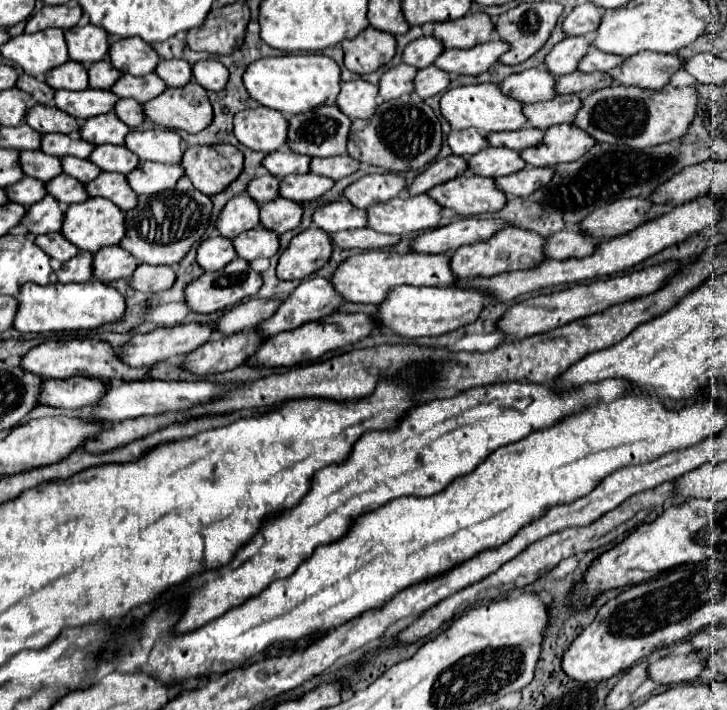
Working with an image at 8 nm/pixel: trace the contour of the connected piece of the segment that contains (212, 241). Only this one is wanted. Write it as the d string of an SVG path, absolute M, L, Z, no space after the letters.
M209 236L205 238L197 248L197 264L205 272L217 272L219 268L225 268L235 258L235 250L231 240L223 236Z

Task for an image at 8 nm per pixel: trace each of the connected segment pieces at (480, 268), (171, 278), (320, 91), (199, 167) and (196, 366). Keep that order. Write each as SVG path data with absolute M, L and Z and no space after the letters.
M507 226L503 232L497 232L491 240L479 240L479 244L465 244L455 250L451 256L451 270L459 280L473 276L495 276L519 268L535 268L543 260L543 244L545 238L531 230L521 230L517 226Z
M139 264L131 276L131 288L139 292L163 292L169 290L175 282L175 270L171 266L151 266Z
M285 54L275 58L259 58L251 66L247 66L243 84L247 94L261 106L293 116L311 108L319 108L323 104L335 104L341 84L341 72L335 60L323 54Z
M189 146L183 152L181 166L191 184L207 194L219 194L225 190L243 170L243 156L235 146Z
M239 332L233 336L221 336L219 340L209 340L207 344L195 348L187 354L181 368L195 376L209 376L233 370L241 366L263 342L257 332Z

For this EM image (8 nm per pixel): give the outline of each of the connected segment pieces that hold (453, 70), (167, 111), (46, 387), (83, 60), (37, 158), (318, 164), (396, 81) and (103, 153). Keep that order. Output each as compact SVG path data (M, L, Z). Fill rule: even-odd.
M495 38L471 50L443 50L433 64L441 70L447 70L449 74L477 76L481 72L487 72L497 62L497 58L507 50L507 44Z
M189 82L185 88L167 88L157 98L145 102L143 106L145 118L155 122L157 126L169 130L185 130L191 134L201 132L211 124L213 108L209 96L195 82ZM183 124L183 126L173 126ZM197 124L197 126L187 126Z
M71 376L67 380L43 380L43 388L39 390L39 404L77 410L95 404L95 400L103 396L105 386L107 384L95 378L83 376Z
M87 24L83 28L69 28L65 32L65 40L69 48L69 58L83 66L103 60L109 52L107 32L103 32L103 28L95 28L93 24Z
M31 150L31 152L21 152L19 154L19 164L23 168L25 176L37 178L41 182L47 182L55 176L59 176L61 170L61 162L55 156L45 156L39 150Z
M331 156L331 158L313 158L311 160L311 172L323 174L331 180L341 180L343 176L349 176L357 170L359 162L351 156Z
M399 64L395 68L389 68L379 78L379 98L381 100L395 100L405 94L411 94L413 90L413 78L417 74L417 68L411 68L407 64Z
M115 144L95 146L89 160L95 166L99 166L103 172L119 172L119 174L127 174L127 172L135 170L139 164L139 158L135 154L131 154L131 150L127 150L123 146L115 146Z

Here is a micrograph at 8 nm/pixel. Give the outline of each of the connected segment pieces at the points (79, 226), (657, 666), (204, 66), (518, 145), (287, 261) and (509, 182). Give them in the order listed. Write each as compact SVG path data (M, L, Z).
M89 198L81 204L71 204L63 212L63 224L59 230L73 246L85 252L97 252L103 246L115 246L125 236L125 216L111 200Z
M707 650L691 652L685 656L667 656L659 658L657 662L649 664L647 676L649 680L661 684L661 686L675 686L683 682L693 682L701 670L705 668L705 662L709 658Z
M199 60L193 64L191 70L193 70L195 82L209 92L223 90L229 78L229 70L219 60Z
M525 126L525 128L513 130L513 132L493 132L493 134L487 134L485 138L491 146L523 150L523 148L539 144L539 140L543 140L543 132L533 126Z
M307 228L293 236L289 246L279 256L277 278L279 280L303 280L323 268L333 252L333 242L327 232L319 228Z
M523 168L517 174L495 178L495 184L507 196L529 196L531 192L541 188L541 182L549 182L551 176L551 168Z

